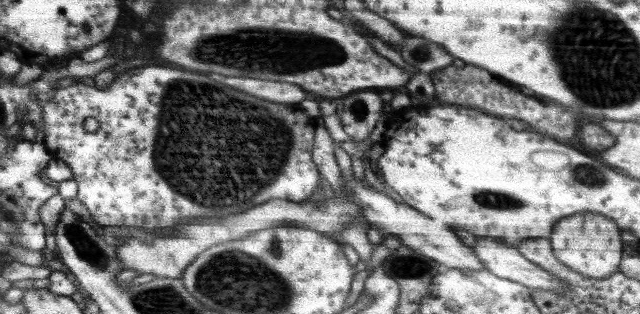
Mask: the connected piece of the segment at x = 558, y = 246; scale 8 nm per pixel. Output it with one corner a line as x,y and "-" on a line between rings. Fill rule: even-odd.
584,212
580,213
580,217
568,217
568,221
560,221
560,225
556,225
556,233
551,233
548,238
556,260
580,275
600,280
619,271
624,255
620,231
609,218
599,213

